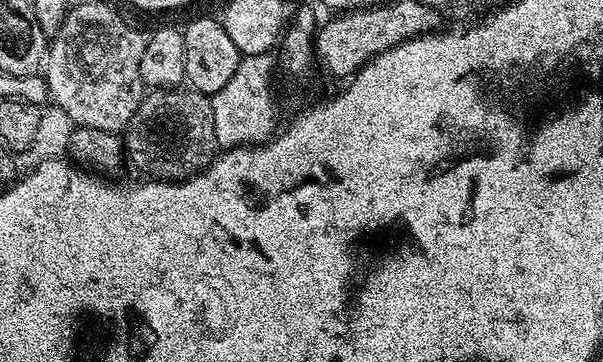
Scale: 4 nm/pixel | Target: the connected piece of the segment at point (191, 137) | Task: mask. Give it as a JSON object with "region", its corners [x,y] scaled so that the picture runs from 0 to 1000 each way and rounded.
{"region":[[[308,240],[244,254],[206,365],[206,412],[224,461],[264,503],[302,503],[347,459],[362,403],[350,271]]]}

